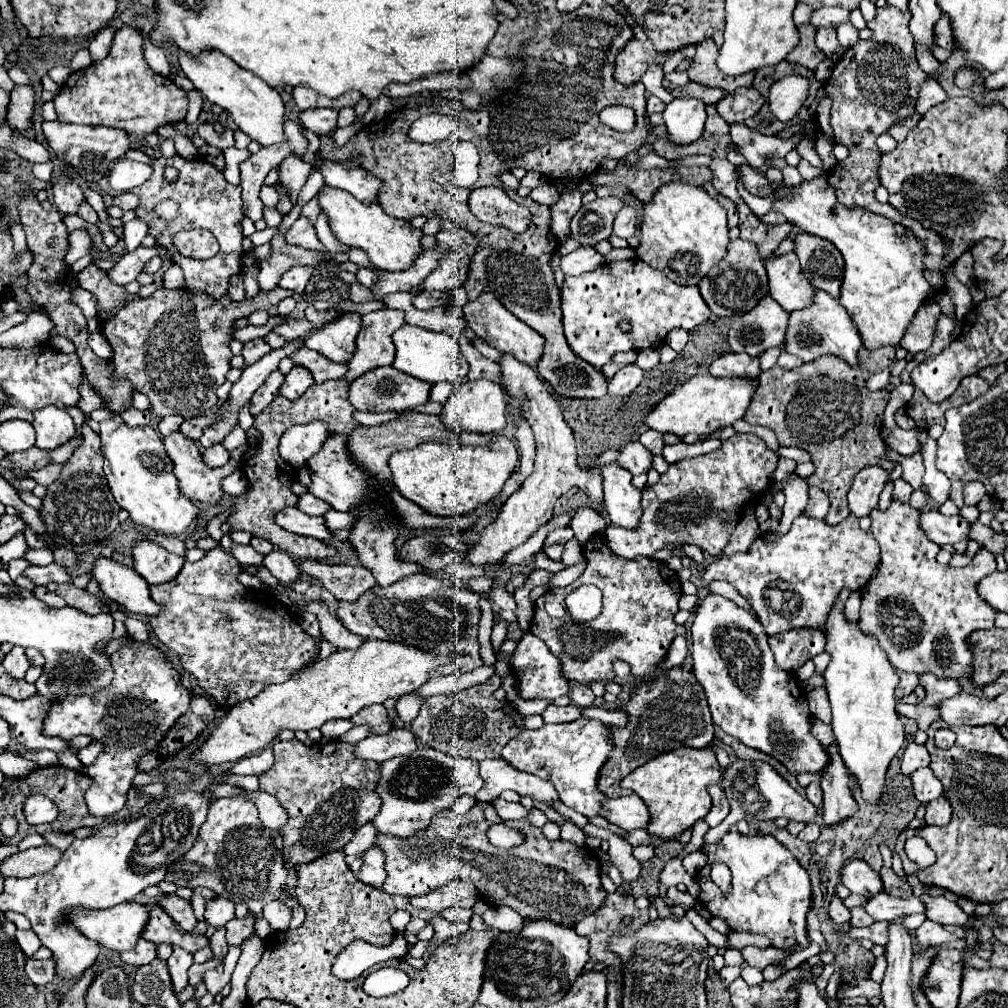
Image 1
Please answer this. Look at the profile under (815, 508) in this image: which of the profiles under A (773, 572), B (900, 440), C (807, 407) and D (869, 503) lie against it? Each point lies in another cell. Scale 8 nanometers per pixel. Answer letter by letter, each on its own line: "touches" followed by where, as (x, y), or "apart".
A: touches (812, 517)
B: apart
C: touches (828, 498)
D: apart

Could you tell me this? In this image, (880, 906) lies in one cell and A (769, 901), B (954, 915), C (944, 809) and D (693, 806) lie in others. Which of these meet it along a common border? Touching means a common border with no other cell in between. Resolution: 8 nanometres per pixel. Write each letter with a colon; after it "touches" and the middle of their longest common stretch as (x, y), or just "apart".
A: apart
B: touches (923, 904)
C: apart
D: apart

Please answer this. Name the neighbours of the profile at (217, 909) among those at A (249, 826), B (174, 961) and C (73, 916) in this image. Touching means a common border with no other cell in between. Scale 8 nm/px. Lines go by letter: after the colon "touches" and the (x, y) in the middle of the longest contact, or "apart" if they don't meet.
A: touches (227, 899)
B: apart
C: apart

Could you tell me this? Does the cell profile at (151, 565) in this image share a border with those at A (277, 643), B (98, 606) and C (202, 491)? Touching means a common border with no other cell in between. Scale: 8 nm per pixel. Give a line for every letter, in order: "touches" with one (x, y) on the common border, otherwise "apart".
A: touches (169, 580)
B: apart
C: apart

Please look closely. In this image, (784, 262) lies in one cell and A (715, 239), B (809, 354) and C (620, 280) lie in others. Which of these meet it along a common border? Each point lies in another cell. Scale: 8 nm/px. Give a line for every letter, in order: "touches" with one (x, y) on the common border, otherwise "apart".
A: apart
B: touches (807, 306)
C: apart

